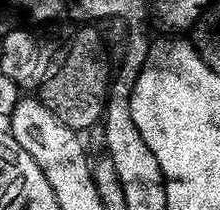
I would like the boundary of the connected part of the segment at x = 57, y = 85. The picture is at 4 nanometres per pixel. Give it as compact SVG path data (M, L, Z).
M81 29L74 37L72 34L59 64L41 82L39 96L42 103L51 107L51 112L57 118L67 123L67 127L88 131L105 116L110 80L111 64L104 35L97 29Z

